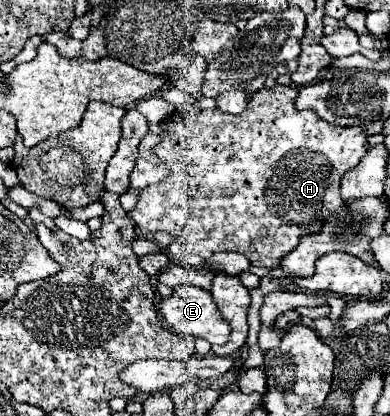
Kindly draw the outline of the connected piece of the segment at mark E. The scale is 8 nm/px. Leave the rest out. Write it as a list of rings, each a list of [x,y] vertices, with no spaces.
[[[178,286],[172,292],[172,296],[158,302],[158,312],[168,322],[168,326],[172,326],[182,336],[204,338],[210,344],[224,344],[230,336],[230,326],[214,306],[214,300],[208,290],[194,288],[194,286]]]

